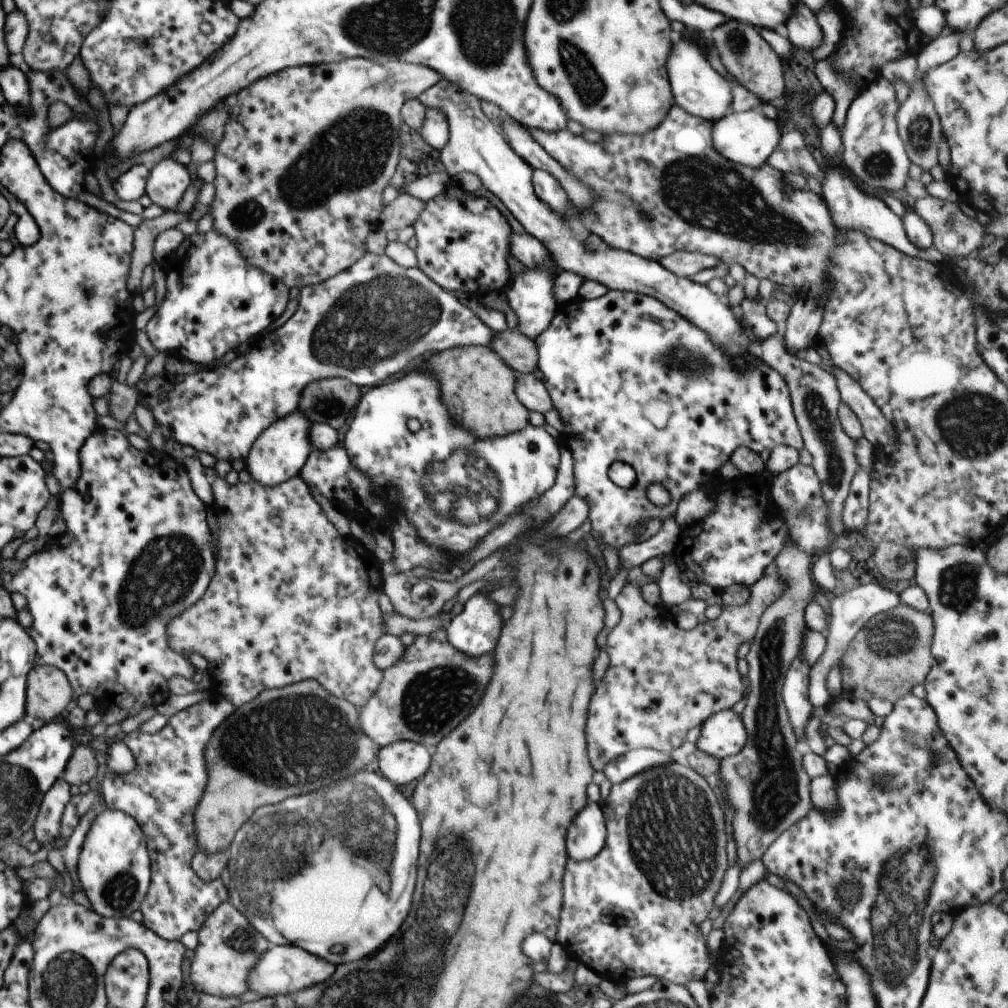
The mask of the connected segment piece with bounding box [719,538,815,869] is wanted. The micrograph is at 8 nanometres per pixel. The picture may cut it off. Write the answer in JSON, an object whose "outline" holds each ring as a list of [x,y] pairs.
{"outline":[[[789,540],[775,558],[774,564],[779,578],[785,584],[783,593],[762,613],[760,624],[747,654],[749,664],[750,692],[746,694],[746,706],[741,714],[747,732],[744,748],[735,755],[719,761],[721,778],[725,782],[728,802],[734,808],[732,832],[737,844],[737,862],[742,869],[751,862],[760,861],[768,847],[793,824],[802,820],[813,808],[810,794],[811,778],[803,767],[803,756],[796,749],[798,740],[792,728],[782,691],[785,678],[792,661],[799,654],[803,643],[803,634],[808,629],[805,623],[805,608],[812,602],[814,584],[810,577],[813,563],[808,553],[799,551]]]}

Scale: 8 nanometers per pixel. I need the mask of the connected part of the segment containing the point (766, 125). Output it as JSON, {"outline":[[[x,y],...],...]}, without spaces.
{"outline":[[[730,108],[726,116],[713,123],[713,147],[732,162],[752,168],[761,167],[779,147],[782,132],[778,122],[766,117],[760,110],[737,113]]]}

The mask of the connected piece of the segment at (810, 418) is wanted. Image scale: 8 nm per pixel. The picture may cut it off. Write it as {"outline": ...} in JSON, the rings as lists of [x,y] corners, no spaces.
{"outline":[[[780,327],[771,337],[765,338],[758,351],[759,358],[769,367],[776,369],[776,372],[784,377],[788,385],[793,411],[805,447],[813,458],[811,467],[820,479],[821,493],[829,506],[829,527],[836,536],[840,536],[846,530],[842,513],[857,466],[854,454],[855,442],[844,432],[837,413],[838,406],[842,404],[837,380],[832,373],[822,366],[809,363],[788,352],[785,347],[783,327]]]}

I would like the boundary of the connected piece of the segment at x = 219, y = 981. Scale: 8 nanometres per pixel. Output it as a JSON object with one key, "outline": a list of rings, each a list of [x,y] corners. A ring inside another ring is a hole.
{"outline":[[[230,900],[215,908],[198,932],[199,943],[194,950],[188,979],[194,990],[220,998],[242,996],[248,992],[248,979],[253,967],[270,947],[276,946],[256,930]]]}

